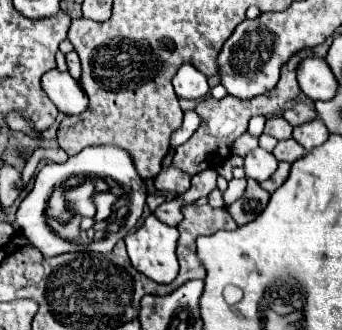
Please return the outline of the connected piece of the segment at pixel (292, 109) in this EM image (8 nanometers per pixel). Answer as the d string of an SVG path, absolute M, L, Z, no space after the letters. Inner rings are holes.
M295 103L295 105L289 105L285 111L283 111L283 117L295 127L295 125L303 125L303 123L309 123L317 117L315 109L311 105L305 105L305 103Z

